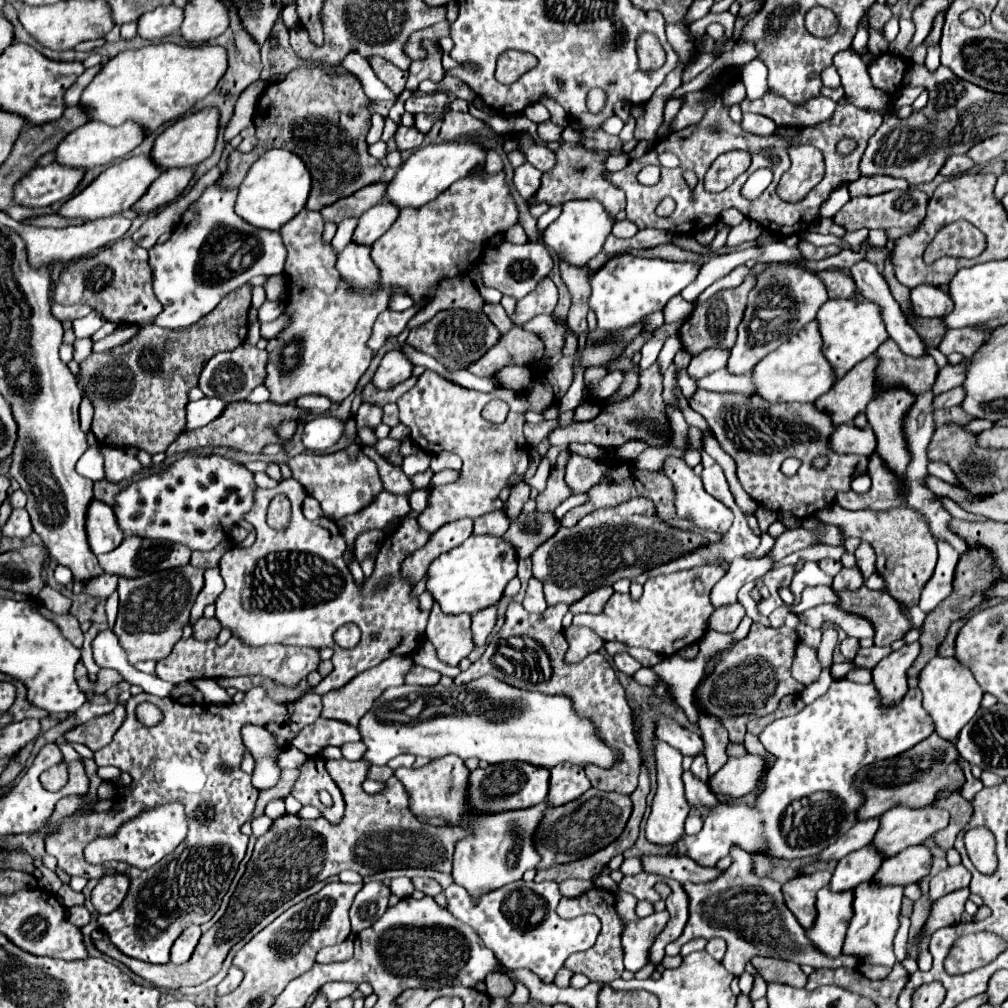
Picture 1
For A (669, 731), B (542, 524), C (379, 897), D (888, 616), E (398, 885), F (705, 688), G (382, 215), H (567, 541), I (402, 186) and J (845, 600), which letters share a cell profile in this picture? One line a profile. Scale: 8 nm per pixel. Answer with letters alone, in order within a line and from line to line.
A
B
C
D J
E
F
G
H
I

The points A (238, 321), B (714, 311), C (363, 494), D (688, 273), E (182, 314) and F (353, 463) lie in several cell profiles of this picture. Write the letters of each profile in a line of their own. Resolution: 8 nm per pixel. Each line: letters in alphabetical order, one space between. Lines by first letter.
A
B
C F
D
E

